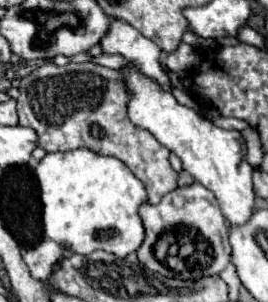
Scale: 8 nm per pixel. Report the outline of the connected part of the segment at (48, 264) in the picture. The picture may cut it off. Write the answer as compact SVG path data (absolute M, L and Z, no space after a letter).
M48 239L48 241L42 241L40 245L28 249L24 253L24 261L34 279L48 279L50 273L54 271L54 267L58 267L64 261L64 257L68 257L70 253L72 253L70 247Z

